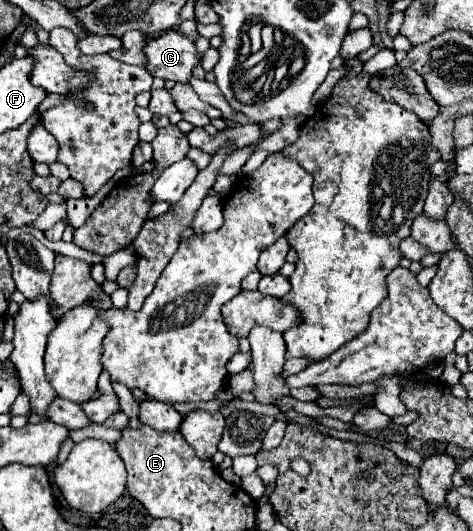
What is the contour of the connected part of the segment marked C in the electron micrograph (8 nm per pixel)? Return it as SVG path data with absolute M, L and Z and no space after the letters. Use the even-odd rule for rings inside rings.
M179 30L163 32L145 46L147 70L153 76L173 82L187 82L193 76L193 68L201 64L201 54L195 42Z

